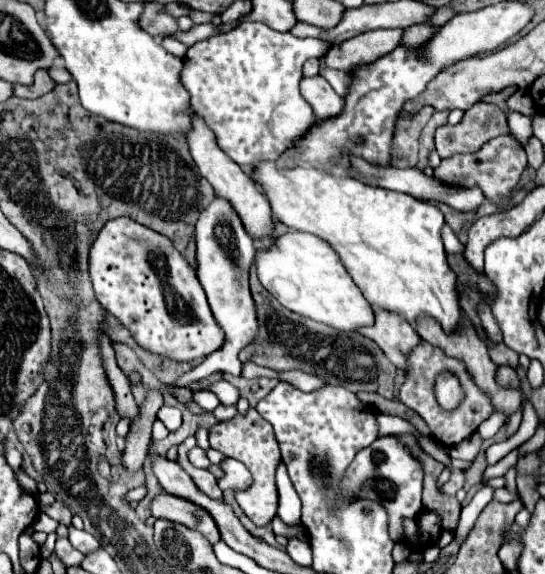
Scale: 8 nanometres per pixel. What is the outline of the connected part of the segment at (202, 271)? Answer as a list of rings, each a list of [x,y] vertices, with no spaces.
[[[214,198],[214,202],[202,212],[202,216],[196,222],[196,276],[208,296],[210,310],[218,322],[218,326],[224,332],[224,344],[220,350],[212,352],[198,364],[194,370],[186,372],[174,386],[188,386],[194,380],[206,378],[214,372],[228,372],[234,376],[240,376],[240,360],[238,352],[248,346],[258,336],[258,314],[256,304],[250,292],[248,276],[250,266],[256,258],[256,246],[254,240],[246,234],[244,226],[240,224],[240,218],[236,212],[232,212],[232,206],[226,200]]]

